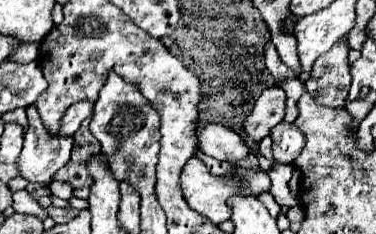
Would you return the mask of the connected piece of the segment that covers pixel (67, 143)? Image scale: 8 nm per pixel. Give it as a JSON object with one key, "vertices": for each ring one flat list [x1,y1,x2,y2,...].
{"vertices":[[35,104,27,106,27,116,29,130,25,134,23,150,17,158,17,170,19,176,25,178,27,182,49,186,53,174,69,162,73,140,71,138,51,140,51,136,45,132,41,124]]}

